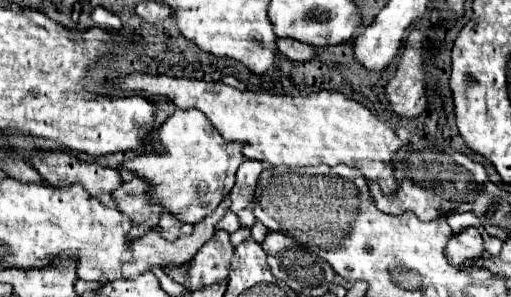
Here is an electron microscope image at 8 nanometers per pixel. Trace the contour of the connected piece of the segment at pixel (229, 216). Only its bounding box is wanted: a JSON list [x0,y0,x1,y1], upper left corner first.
[216,210,240,233]

